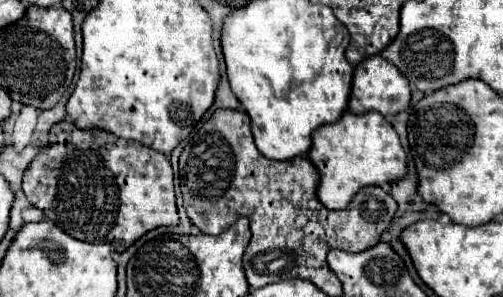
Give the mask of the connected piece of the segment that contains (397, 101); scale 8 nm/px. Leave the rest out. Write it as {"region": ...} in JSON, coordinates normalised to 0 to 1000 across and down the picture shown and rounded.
{"region":[[[742,185],[706,226],[694,354],[690,354],[690,367],[698,380],[714,387],[714,380],[730,380],[730,374],[750,374],[750,380],[761,380],[761,394],[773,394],[773,387],[785,387],[785,380],[809,367],[813,340],[817,340],[813,273],[797,253],[797,239],[785,219],[777,219],[757,185]]]}

